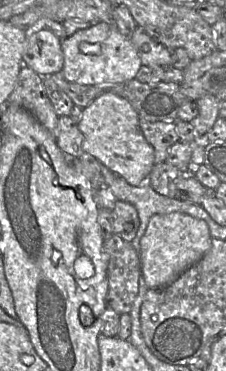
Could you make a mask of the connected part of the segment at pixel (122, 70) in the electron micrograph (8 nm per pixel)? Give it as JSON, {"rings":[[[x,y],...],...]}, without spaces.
{"rings":[[[92,23],[62,40],[63,76],[80,85],[117,85],[136,78],[142,66],[141,58],[130,37],[124,36],[113,23]]]}

